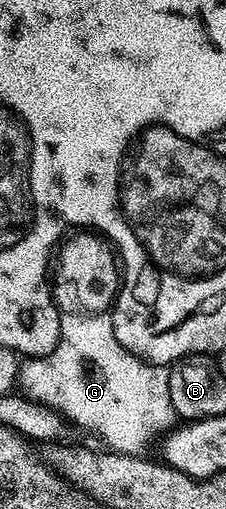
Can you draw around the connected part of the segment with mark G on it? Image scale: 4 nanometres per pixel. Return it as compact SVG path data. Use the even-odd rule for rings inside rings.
M61 316L58 321L58 344L47 356L27 359L20 368L20 382L31 400L57 409L79 429L87 428L106 439L105 447L116 452L141 453L142 447L156 436L161 437L176 424L172 398L168 390L170 374L165 364L152 364L129 352L116 338L111 319L107 316L95 321L76 316Z

